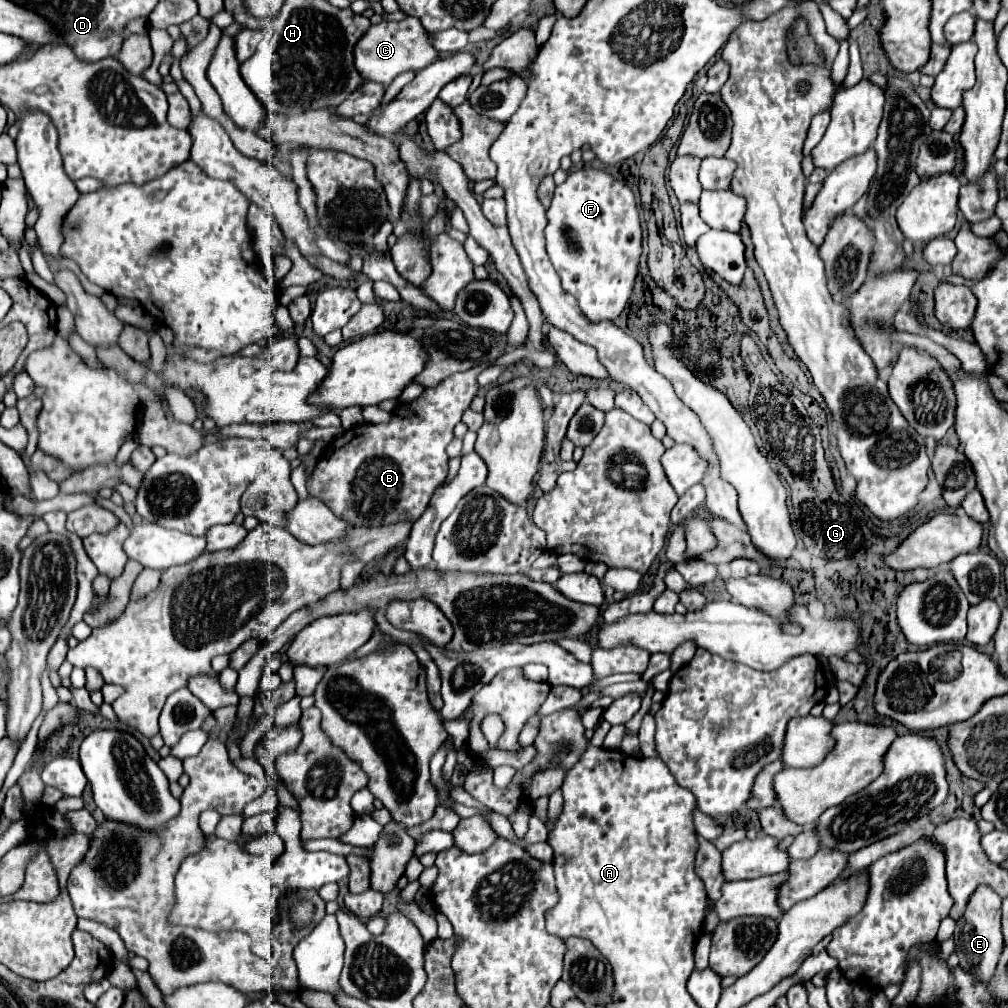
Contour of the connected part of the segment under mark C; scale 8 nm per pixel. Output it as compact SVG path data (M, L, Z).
M408 16L408 18L400 20L400 22L382 20L380 24L370 26L370 30L362 36L358 46L354 48L354 56L356 56L358 72L366 80L390 86L398 74L410 72L410 70L418 72L418 70L430 66L438 58L438 52L430 44L428 32L418 22L418 18Z

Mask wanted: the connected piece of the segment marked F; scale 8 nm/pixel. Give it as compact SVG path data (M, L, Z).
M582 168L572 172L564 184L556 186L552 204L548 208L546 252L562 280L562 288L578 300L582 312L590 320L600 322L618 318L632 296L642 254L642 226L634 192L622 180L616 180L604 170Z

